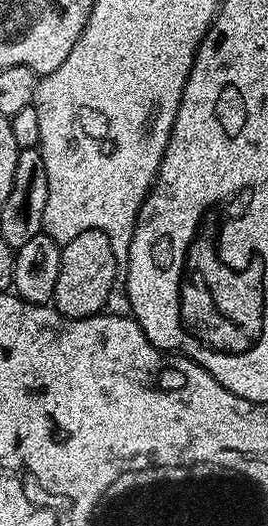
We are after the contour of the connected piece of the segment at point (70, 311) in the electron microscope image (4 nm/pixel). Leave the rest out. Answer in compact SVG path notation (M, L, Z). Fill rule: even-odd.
M85 230L73 238L73 242L62 245L61 270L57 274L57 290L53 307L56 312L71 320L98 316L104 311L107 299L115 288L117 261L109 238L101 230Z

